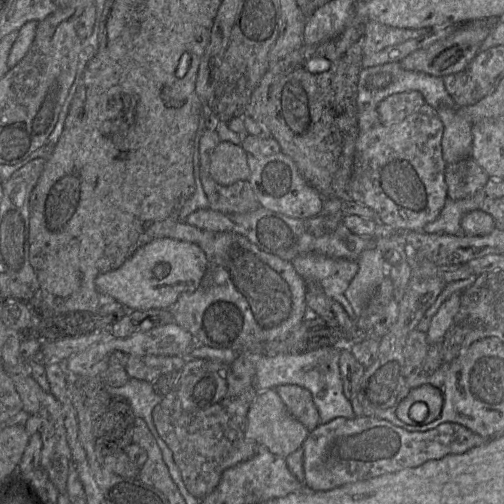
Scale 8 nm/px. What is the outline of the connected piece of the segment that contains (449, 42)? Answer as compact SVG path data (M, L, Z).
M478 20L458 26L445 39L432 45L416 50L399 61L400 66L408 71L427 73L433 76L446 76L463 70L480 51L480 46L488 36L495 20Z

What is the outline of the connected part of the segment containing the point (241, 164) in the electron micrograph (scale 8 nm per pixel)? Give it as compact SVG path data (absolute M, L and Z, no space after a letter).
M220 142L211 155L210 174L215 182L223 186L249 180L251 170L248 153L241 144Z

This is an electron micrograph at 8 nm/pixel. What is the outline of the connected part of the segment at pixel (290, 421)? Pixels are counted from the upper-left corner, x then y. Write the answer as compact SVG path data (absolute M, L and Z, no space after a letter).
M275 389L259 391L247 415L245 437L266 447L271 453L286 458L302 448L309 435L308 429L287 410Z

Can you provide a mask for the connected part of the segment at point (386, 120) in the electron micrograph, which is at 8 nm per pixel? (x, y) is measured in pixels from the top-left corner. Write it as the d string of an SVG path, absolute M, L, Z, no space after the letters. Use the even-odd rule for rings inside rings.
M404 91L383 99L377 105L377 111L381 123L391 125L402 121L424 103L424 97L419 91Z

